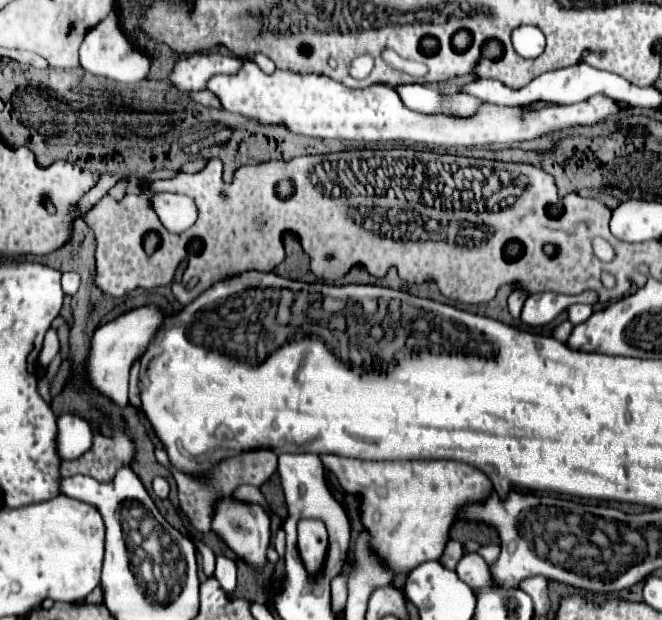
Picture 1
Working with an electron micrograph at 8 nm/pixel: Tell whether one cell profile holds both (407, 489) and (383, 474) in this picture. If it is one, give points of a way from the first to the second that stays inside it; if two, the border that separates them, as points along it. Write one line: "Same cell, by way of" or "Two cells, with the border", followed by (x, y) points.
Same cell, by way of (397, 478)

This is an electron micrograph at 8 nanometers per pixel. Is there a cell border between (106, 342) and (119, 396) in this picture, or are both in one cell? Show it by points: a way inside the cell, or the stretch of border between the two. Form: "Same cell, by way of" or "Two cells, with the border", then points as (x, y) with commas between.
Same cell, by way of (106, 361)

